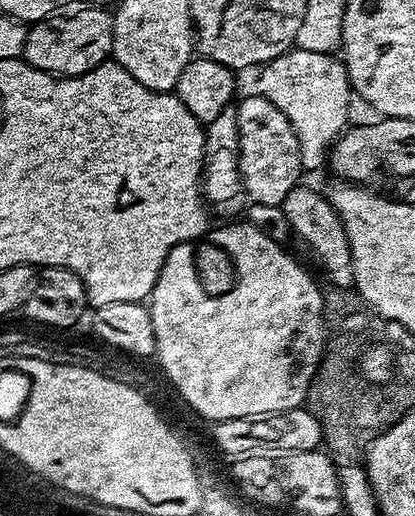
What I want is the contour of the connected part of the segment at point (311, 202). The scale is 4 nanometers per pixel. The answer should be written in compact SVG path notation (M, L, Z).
M299 184L284 196L281 204L286 222L290 225L291 231L318 257L326 278L331 282L333 289L338 292L342 290L353 291L354 285L354 261L352 260L352 248L348 244L348 232L344 230L344 224L332 208L329 197L310 186Z

